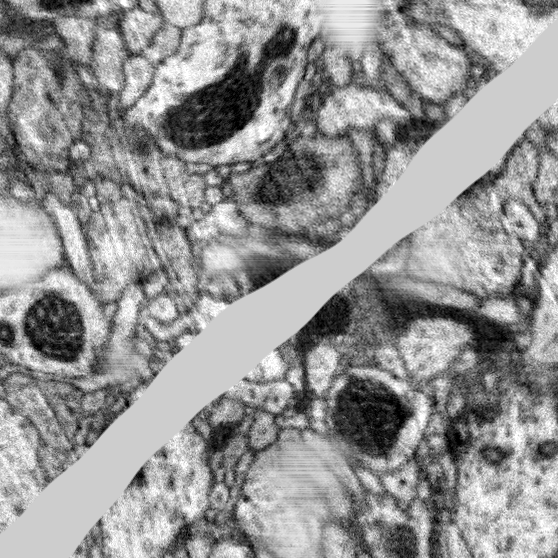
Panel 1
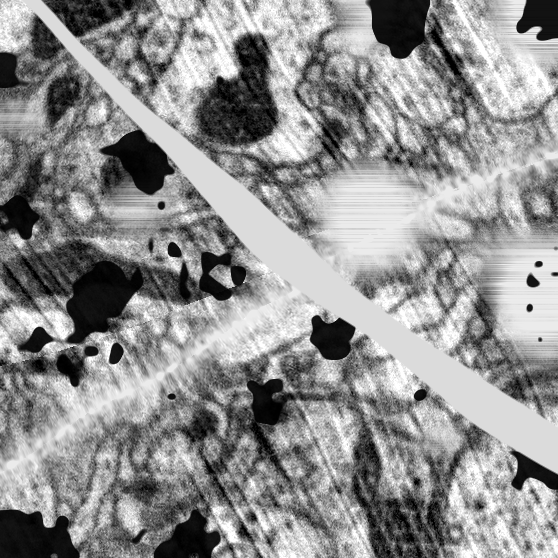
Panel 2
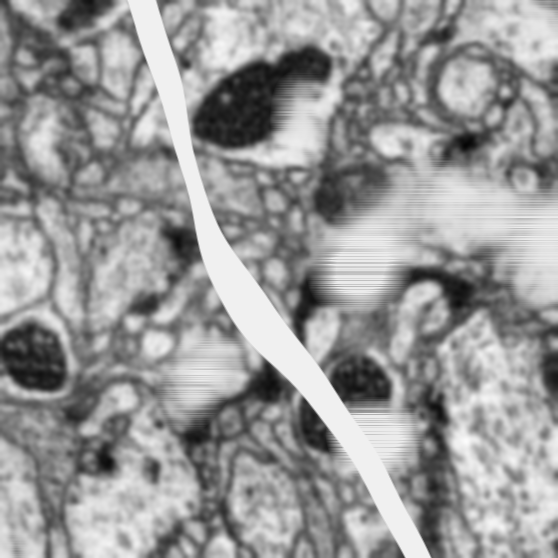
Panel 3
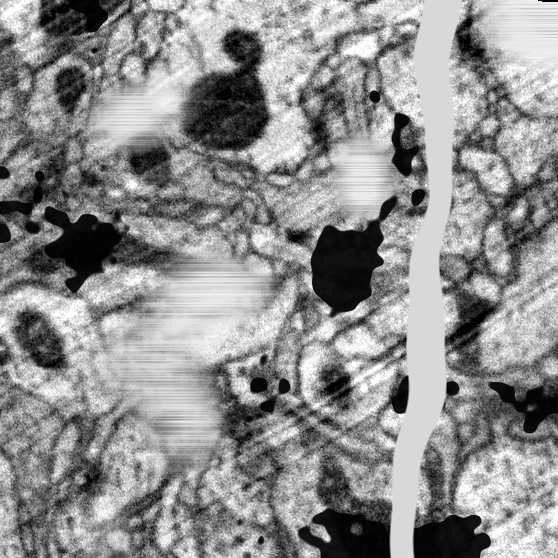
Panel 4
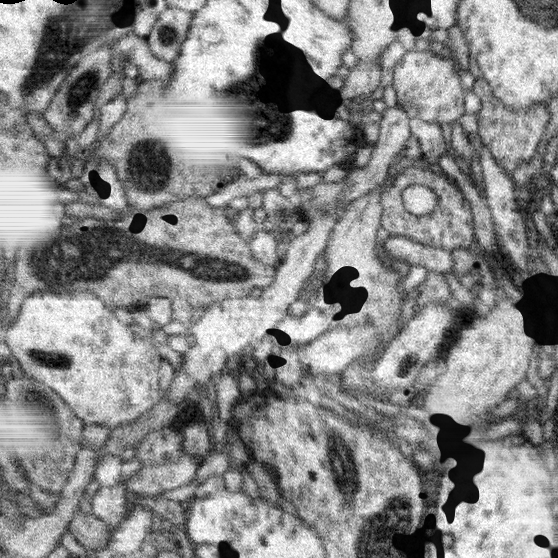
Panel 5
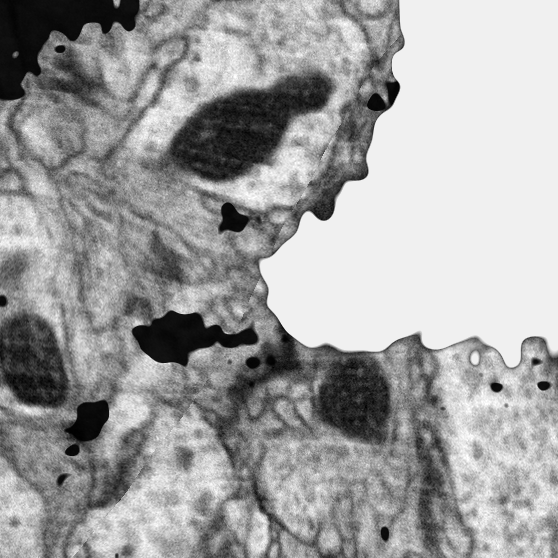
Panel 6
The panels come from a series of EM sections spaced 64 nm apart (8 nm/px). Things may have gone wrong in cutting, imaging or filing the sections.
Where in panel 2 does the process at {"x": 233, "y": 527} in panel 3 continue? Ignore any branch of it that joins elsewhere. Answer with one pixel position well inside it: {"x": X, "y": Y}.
{"x": 266, "y": 479}

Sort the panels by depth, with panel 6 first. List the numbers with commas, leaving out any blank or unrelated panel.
6, 3, 1, 4, 2, 5

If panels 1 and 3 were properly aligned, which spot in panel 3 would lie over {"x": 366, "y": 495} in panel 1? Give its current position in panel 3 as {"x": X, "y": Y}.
{"x": 330, "y": 489}

